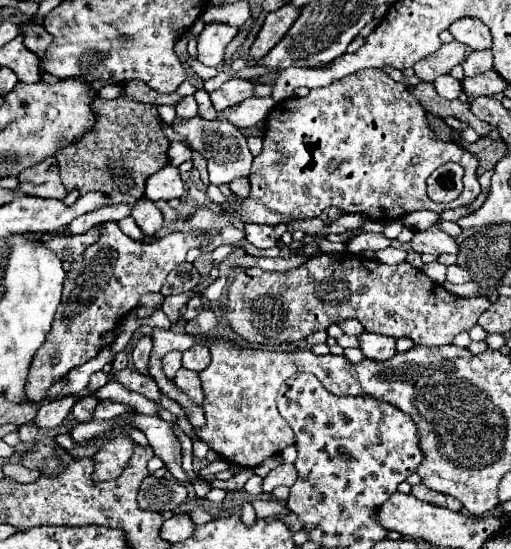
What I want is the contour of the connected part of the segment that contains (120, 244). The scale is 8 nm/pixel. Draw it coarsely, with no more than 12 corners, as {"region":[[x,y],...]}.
{"region":[[114,221],[72,261],[26,403],[96,357],[208,233],[134,241]]}

